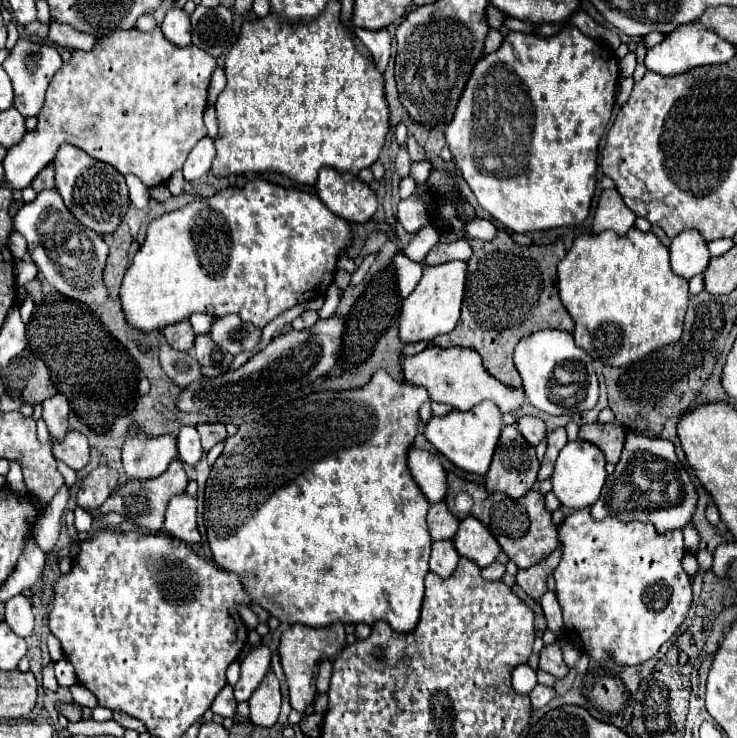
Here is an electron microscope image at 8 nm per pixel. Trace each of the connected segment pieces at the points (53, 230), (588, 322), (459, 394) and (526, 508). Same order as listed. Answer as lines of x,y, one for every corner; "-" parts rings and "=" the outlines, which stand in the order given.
44,190
34,202
24,204
14,216
14,228
28,240
28,252
32,260
60,294
88,306
100,306
108,300
110,292
102,280
108,246
100,234
92,232
90,228
86,230
68,212
68,208
64,208
64,202
56,190
=
632,228
626,236
618,236
612,230
606,230
604,234
580,234
558,264
558,290
564,306
576,322
576,346
584,348
602,364
626,366
644,358
648,352
678,342
682,336
684,314
690,298
688,280
672,272
668,248
654,236
654,232
640,232
638,228
=
428,346
426,350
414,356
400,356
402,360
402,374
408,384
422,386
428,390
430,400
450,404
456,410
468,410
482,400
492,400
502,412
516,412
524,402
522,388
508,388
500,384
496,378
488,376
482,366
480,354
468,348
440,348
=
448,474
446,504
448,504
450,512
456,514
462,520
466,514
456,512
456,508
454,508
454,498
460,492
468,492
472,496
474,506
472,506
470,514
482,520
482,524
494,534
494,538
500,542
502,550
508,554
508,558
518,568
530,568
532,564
548,558
558,548
558,526
552,520
552,512
546,510
544,494
540,490
532,488
520,500
514,500
514,498
502,494
502,492
488,492
482,484
466,482
466,480
458,478
456,474

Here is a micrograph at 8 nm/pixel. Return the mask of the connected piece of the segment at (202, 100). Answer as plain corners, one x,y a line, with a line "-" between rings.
160,26
150,32
138,28
118,30
106,38
98,38
90,52
74,50
72,58
62,64
48,86
42,112
38,114
38,126
32,132
26,132
24,138
8,150
2,162
8,186
14,190
30,186
38,172
54,160
62,144
72,144
92,158
112,164
122,176
138,176
148,188
168,182
170,176
184,166
188,152
206,136
202,114
208,102
208,86
214,70
214,56
192,44
176,48
164,38

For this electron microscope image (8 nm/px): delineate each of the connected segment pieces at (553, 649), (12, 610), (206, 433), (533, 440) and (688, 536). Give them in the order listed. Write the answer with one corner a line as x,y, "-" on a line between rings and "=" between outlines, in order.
548,644
540,652
540,670
554,674
556,678
564,678
568,674
568,666
564,664
562,650
558,644
=
22,594
10,598
6,602
6,618
4,620
12,628
14,634
28,638
34,630
34,614
32,614
30,600
=
198,424
196,426
200,438
202,438
202,448
204,452
208,452
216,442
226,438
226,428
224,424
=
520,416
518,422
516,422
516,426
518,426
518,430
522,432
522,436
524,436
532,446
540,444
540,442
546,438
546,434
548,434
546,424
544,424
540,418
534,418
534,416
=
688,524
688,526
684,528
684,546
686,546
688,552
692,552
692,554
696,554
698,548
700,548
700,534
698,534
698,530
694,528
694,524

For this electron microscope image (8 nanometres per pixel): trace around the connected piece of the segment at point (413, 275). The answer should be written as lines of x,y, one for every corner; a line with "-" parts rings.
400,254
394,256
392,264
396,269
399,292
402,298
406,298
420,281
423,266
420,266
417,262
412,262
412,260
400,260
400,258
404,258
404,256
400,256

